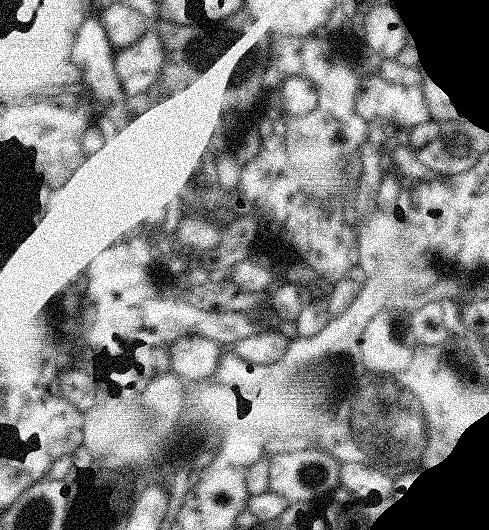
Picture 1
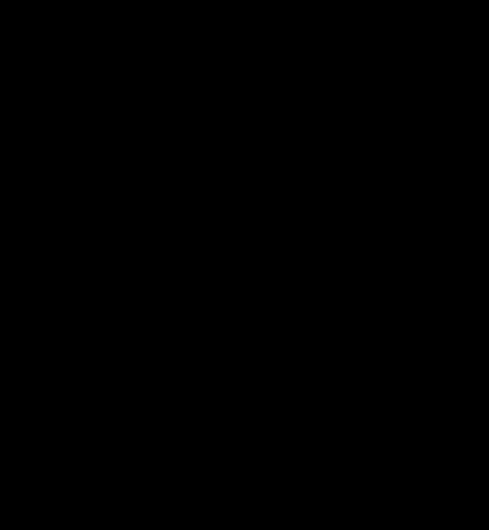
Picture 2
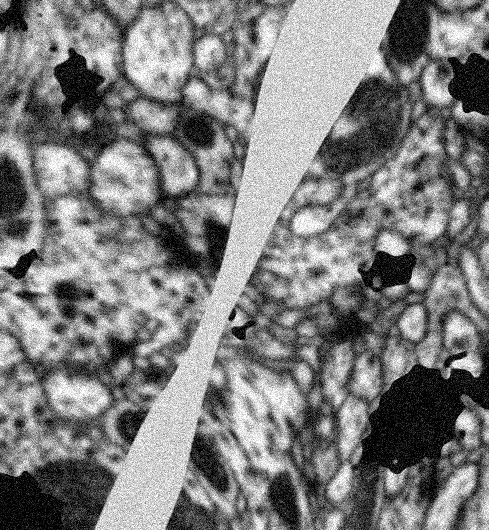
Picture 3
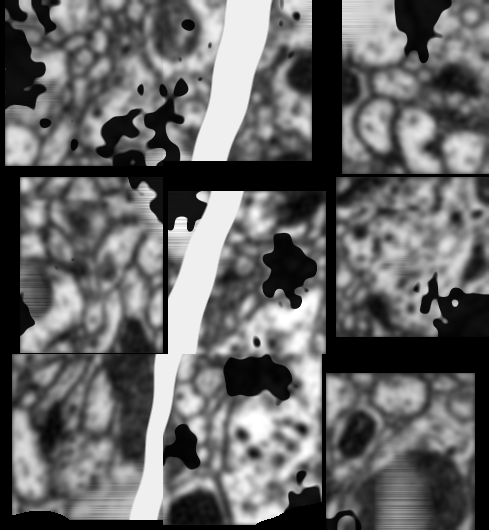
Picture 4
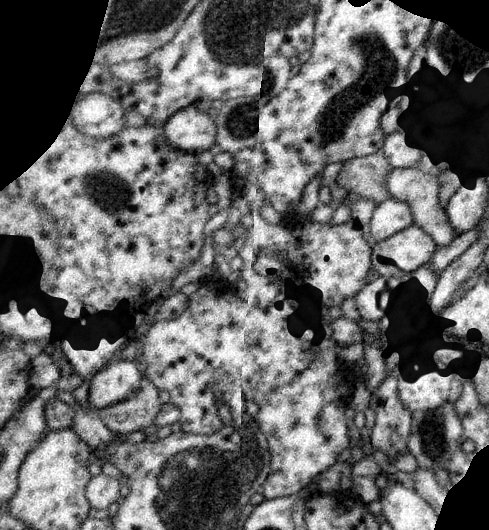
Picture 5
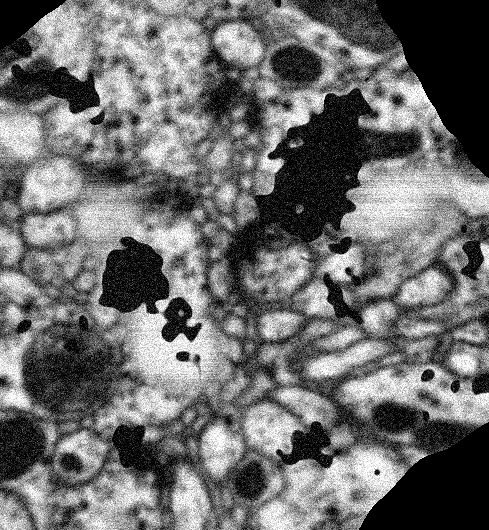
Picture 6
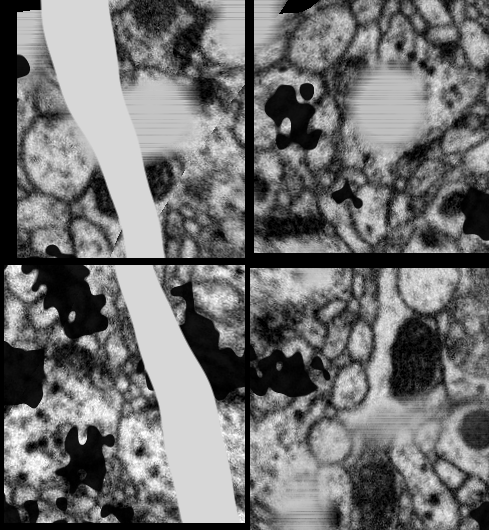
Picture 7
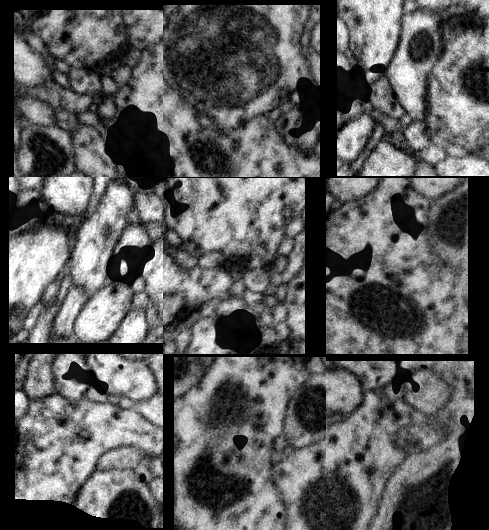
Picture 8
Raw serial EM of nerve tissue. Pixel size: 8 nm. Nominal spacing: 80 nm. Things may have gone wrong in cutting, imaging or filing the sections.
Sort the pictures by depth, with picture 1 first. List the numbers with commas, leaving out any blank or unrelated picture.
1, 7, 4, 3, 6, 5, 8

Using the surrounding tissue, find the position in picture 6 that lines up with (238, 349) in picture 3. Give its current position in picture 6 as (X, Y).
(242, 189)

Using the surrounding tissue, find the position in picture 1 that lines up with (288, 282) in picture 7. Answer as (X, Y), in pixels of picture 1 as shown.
(300, 218)

